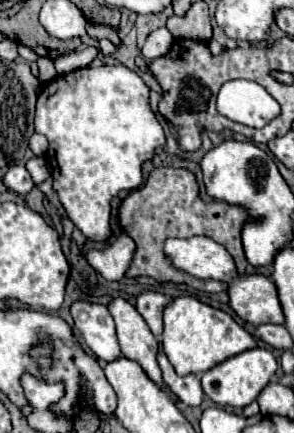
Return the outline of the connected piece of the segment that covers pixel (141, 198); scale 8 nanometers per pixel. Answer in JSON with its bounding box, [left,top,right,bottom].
[117,167,249,293]

